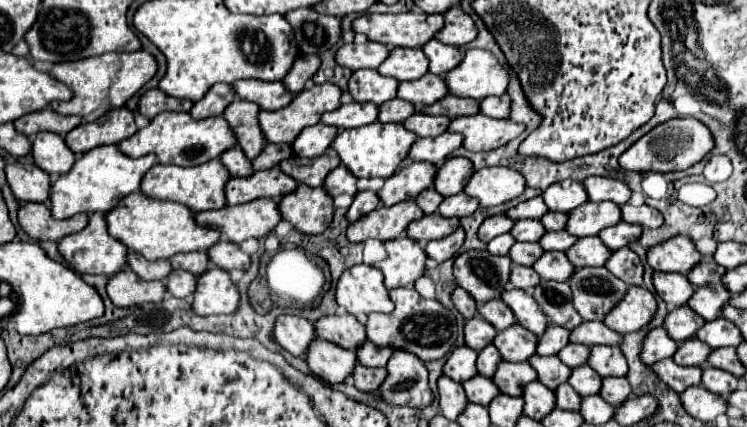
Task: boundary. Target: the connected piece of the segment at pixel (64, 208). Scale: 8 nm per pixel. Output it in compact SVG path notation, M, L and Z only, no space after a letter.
M105 146L95 148L93 152L87 152L85 156L79 156L73 168L59 176L57 182L51 186L51 198L49 208L53 218L65 220L81 212L103 212L107 214L113 210L125 196L139 190L139 184L149 168L157 164L155 154L147 154L143 158L129 158L125 156L117 146Z

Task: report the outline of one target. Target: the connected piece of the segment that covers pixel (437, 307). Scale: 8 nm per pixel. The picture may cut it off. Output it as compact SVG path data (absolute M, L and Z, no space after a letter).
M395 288L389 294L395 302L395 310L391 314L369 314L369 320L365 324L367 338L377 346L407 350L423 362L445 358L453 350L459 334L455 314L447 310L441 302L419 296L415 288Z

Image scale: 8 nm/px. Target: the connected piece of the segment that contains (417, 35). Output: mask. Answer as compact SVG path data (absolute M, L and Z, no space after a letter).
M403 12L403 14L369 14L353 22L355 32L363 32L373 42L403 48L421 48L443 28L441 14Z

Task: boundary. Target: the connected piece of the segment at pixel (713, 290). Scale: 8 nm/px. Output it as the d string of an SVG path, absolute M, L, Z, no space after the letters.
M709 284L709 288L697 288L693 300L689 300L689 308L703 316L707 322L721 316L723 306L727 306L731 292L723 284Z

